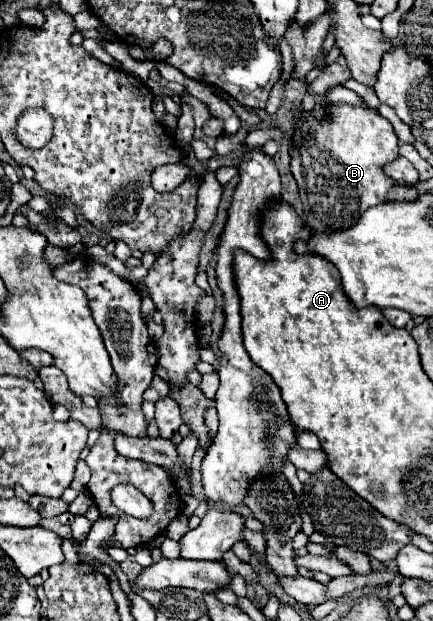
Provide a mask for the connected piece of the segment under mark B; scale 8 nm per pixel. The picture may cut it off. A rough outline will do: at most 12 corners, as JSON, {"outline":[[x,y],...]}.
{"outline":[[300,97],[290,169],[312,231],[342,231],[380,205],[398,157],[366,103]]}

